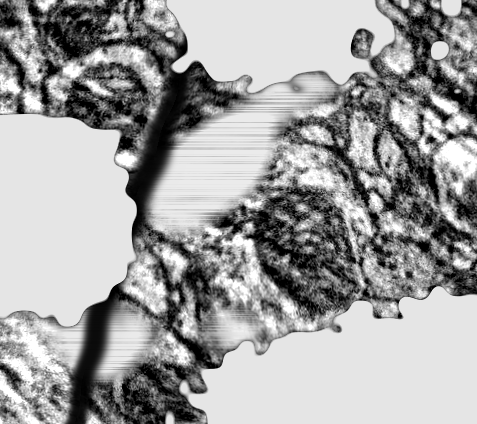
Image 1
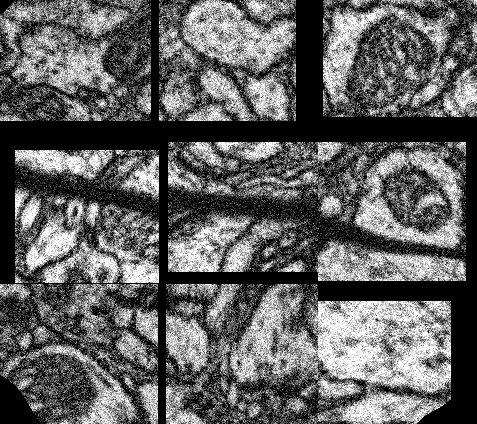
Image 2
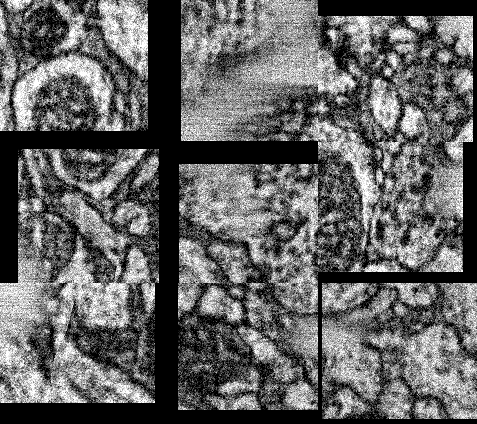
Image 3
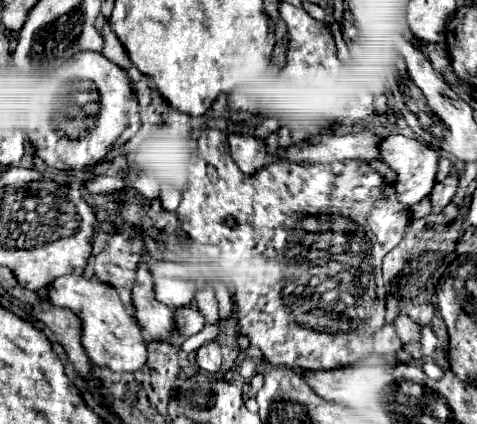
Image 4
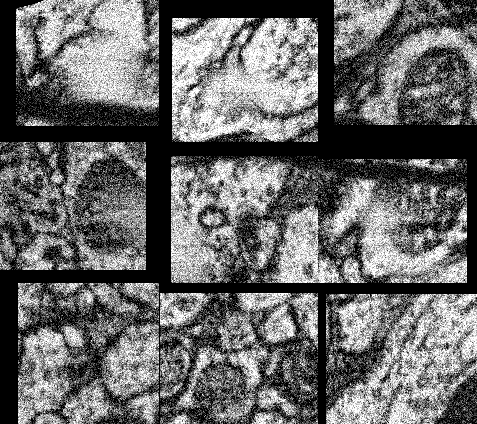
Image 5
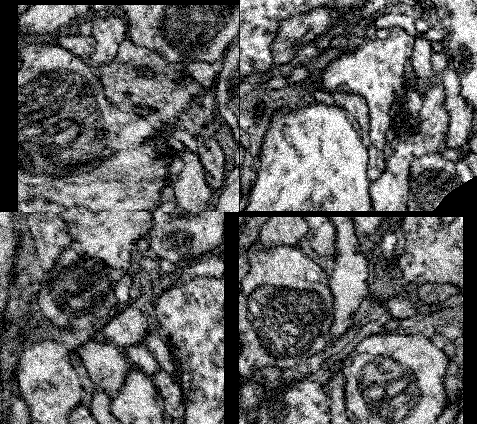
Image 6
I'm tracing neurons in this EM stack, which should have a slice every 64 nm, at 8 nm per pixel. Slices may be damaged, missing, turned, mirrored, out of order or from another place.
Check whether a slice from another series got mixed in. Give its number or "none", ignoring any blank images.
none

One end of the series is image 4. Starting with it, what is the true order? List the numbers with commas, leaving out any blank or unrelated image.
4, 2, 6, 1, 3, 5

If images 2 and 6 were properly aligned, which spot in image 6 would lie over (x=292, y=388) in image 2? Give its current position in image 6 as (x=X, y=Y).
(x=403, y=103)

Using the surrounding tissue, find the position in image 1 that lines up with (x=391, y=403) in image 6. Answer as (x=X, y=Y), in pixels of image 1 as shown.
(x=97, y=93)

